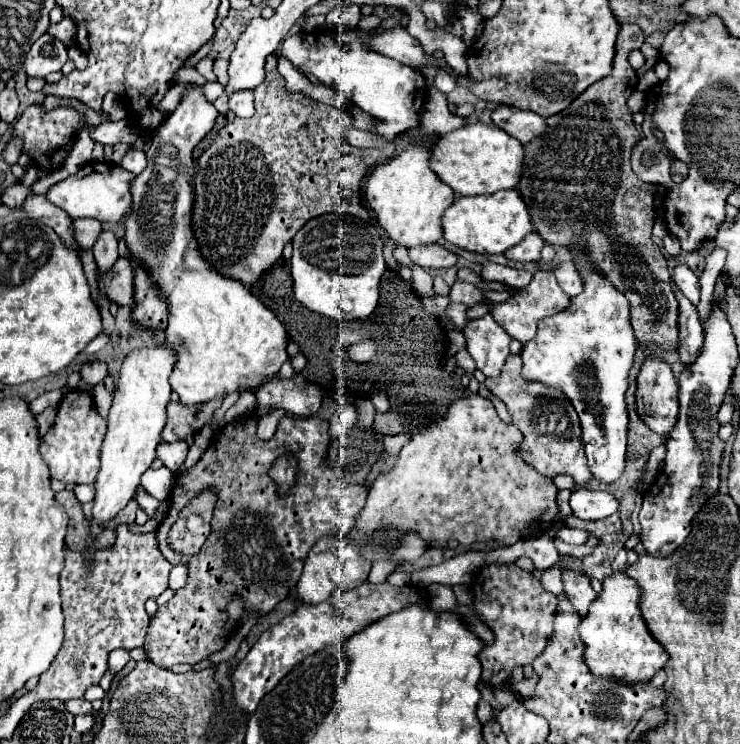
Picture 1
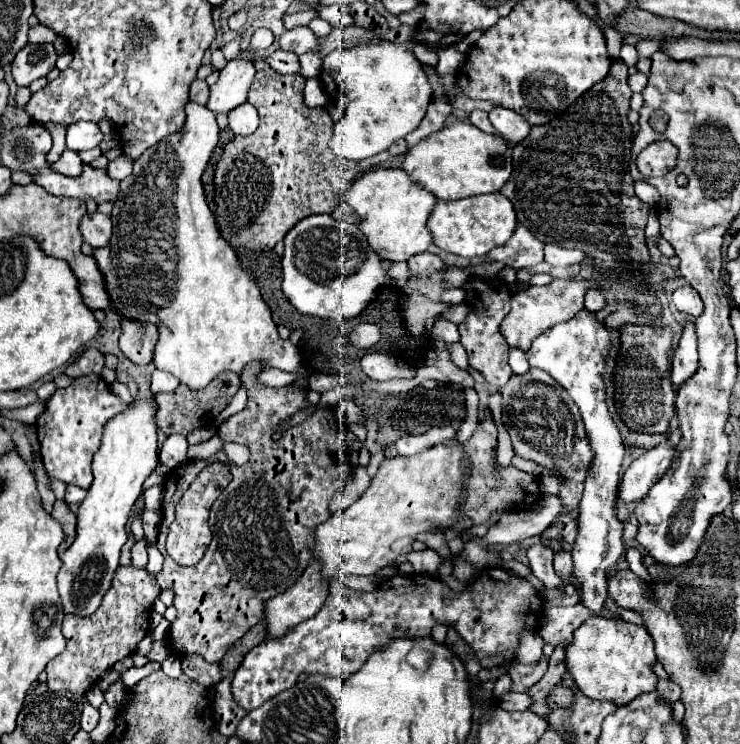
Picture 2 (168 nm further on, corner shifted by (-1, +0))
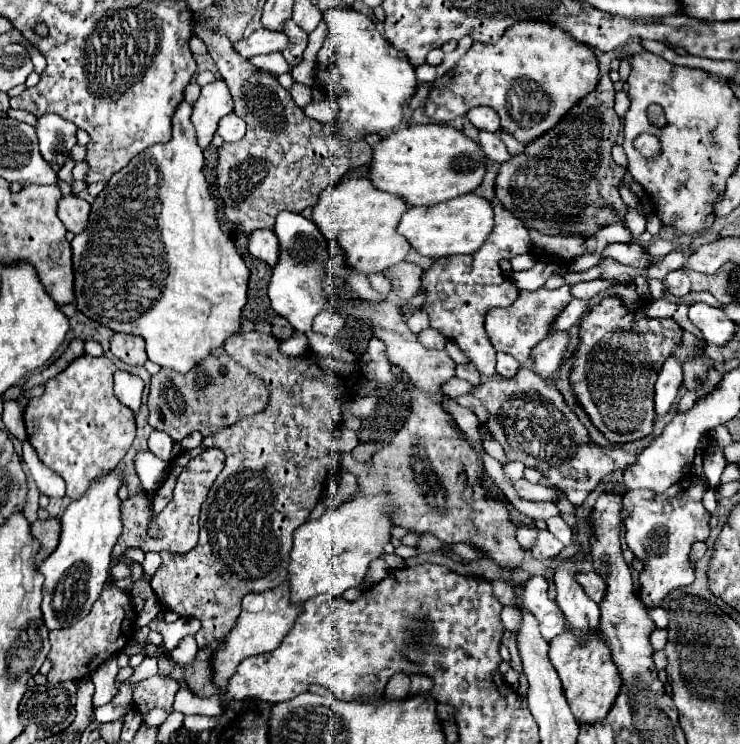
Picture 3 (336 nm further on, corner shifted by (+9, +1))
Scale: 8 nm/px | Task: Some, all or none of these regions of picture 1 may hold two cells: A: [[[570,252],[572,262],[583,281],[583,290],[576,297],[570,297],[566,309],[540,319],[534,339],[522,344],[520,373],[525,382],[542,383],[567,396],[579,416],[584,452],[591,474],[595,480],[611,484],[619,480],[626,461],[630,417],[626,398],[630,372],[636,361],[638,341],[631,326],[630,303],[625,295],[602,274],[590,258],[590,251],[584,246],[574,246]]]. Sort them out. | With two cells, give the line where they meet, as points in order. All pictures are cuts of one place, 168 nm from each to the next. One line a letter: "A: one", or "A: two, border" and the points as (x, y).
A: one

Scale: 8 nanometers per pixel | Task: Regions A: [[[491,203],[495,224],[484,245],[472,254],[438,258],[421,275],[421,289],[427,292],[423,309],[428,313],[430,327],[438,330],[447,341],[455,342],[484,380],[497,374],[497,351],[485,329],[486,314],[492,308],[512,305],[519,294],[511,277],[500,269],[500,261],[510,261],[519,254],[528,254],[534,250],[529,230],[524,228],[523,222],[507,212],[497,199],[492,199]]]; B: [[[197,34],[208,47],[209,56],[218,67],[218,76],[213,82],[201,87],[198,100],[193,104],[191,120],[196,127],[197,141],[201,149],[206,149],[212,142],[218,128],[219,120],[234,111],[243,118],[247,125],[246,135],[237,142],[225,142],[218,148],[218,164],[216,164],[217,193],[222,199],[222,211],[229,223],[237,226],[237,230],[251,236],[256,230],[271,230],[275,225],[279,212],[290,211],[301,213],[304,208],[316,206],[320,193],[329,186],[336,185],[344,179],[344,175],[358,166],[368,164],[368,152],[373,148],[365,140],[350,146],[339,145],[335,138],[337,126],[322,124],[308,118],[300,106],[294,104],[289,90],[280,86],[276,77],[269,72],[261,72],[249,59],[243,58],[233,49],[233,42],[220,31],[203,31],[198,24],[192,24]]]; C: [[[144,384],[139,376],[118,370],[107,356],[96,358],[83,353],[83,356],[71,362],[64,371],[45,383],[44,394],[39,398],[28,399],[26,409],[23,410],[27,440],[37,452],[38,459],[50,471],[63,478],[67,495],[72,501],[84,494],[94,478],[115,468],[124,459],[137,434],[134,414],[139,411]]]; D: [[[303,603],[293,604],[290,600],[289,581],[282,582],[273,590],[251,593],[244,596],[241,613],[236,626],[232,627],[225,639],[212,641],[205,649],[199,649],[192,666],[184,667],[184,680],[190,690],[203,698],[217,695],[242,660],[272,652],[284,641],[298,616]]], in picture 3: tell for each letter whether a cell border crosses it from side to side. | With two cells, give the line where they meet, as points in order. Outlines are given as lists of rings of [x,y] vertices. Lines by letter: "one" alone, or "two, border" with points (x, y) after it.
A: one
B: two, border (218, 76), (223, 79), (229, 90), (233, 110)
C: two, border (117, 369), (112, 375), (113, 393), (134, 413)
D: two, border (224, 639), (222, 645), (212, 658), (213, 681), (219, 688)

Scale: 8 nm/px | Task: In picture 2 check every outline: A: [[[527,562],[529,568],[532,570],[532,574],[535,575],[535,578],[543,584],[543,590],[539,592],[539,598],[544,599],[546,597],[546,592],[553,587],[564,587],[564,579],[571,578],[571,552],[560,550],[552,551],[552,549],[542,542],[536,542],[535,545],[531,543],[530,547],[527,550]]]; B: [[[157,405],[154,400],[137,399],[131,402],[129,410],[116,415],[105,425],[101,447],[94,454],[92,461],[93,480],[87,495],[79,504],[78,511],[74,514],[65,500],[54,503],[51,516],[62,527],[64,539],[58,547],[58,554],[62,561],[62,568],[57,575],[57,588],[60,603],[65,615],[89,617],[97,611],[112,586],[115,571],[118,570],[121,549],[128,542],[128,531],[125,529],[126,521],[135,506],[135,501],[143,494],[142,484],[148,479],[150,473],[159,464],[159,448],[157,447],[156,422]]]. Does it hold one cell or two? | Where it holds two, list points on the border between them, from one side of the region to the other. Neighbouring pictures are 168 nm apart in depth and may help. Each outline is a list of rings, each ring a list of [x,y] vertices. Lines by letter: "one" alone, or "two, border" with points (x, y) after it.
A: two, border (554, 552), (552, 566), (562, 579)
B: two, border (76, 514), (75, 536), (61, 556)

